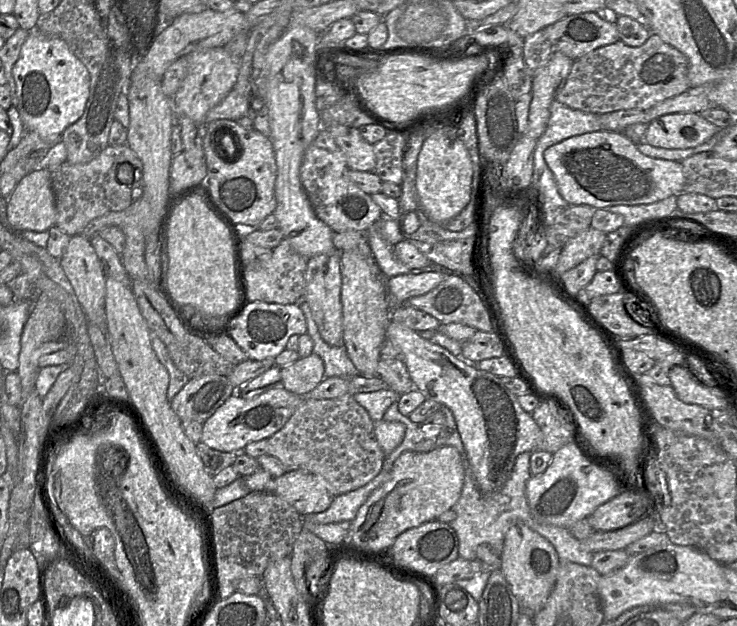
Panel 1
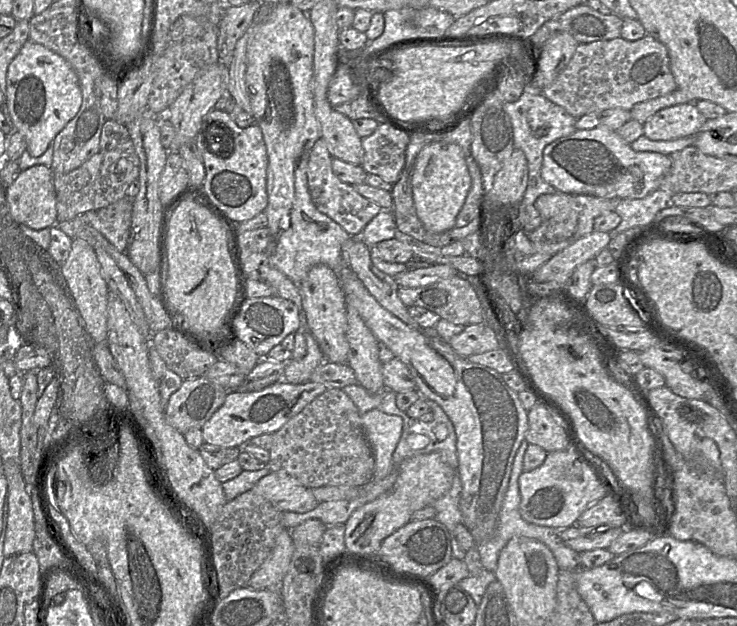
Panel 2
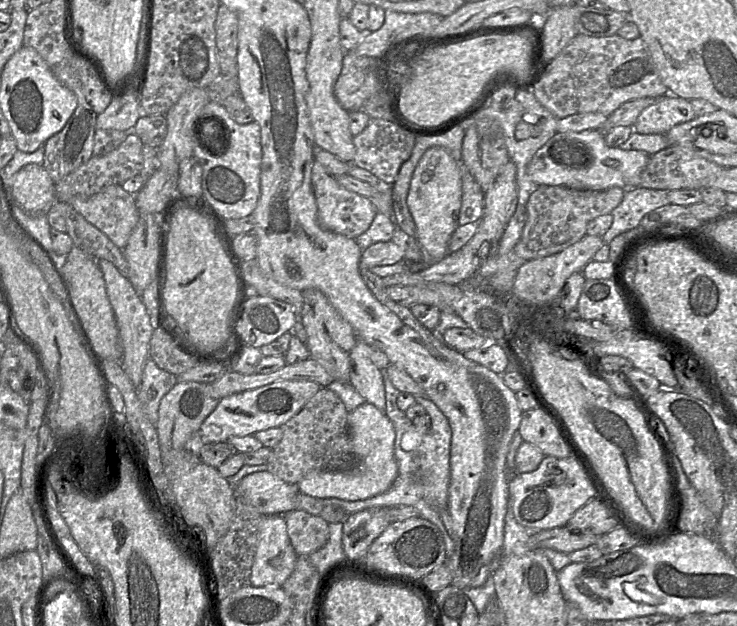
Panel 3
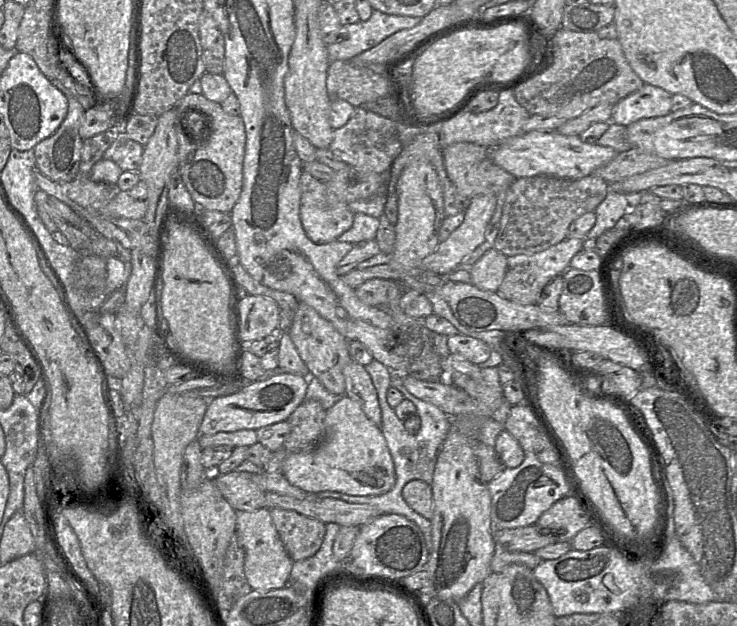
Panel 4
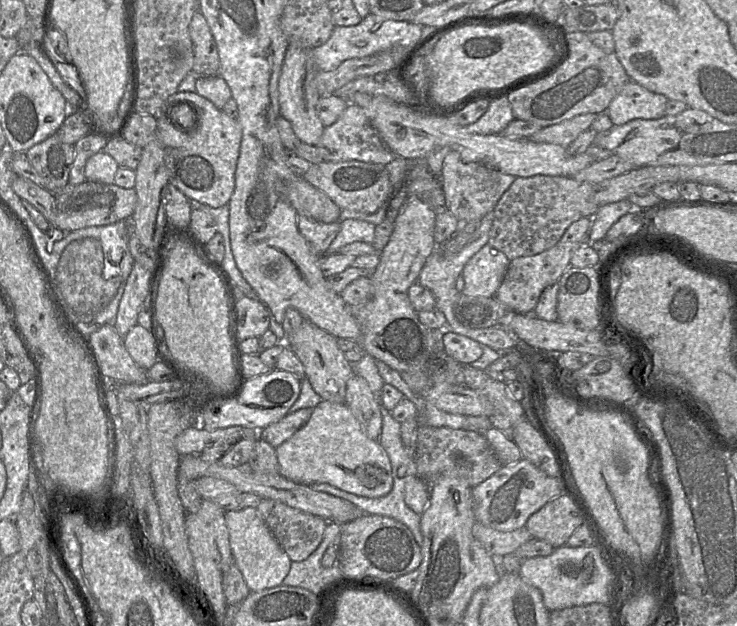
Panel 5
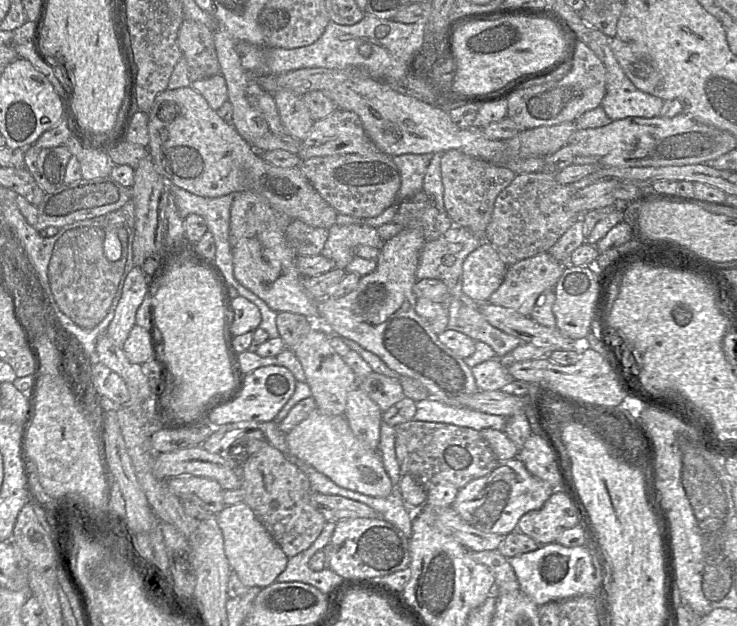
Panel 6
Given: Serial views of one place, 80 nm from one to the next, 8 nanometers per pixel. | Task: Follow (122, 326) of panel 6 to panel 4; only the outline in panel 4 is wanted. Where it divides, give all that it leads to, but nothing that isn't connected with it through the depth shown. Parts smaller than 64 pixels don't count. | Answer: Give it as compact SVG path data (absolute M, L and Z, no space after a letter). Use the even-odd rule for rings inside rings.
M141 249L131 251L132 270L125 286L124 304L132 310L140 311L150 296L153 257Z

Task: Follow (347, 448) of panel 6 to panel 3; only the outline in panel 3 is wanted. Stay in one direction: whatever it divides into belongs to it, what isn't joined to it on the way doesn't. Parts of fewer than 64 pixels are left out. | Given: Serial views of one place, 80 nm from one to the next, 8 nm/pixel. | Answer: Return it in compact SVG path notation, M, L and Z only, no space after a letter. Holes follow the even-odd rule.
M368 402L349 412L348 429L350 444L357 460L348 457L338 465L350 464L348 469L312 470L297 483L300 493L314 498L339 498L346 501L365 500L386 492L398 476L397 462L394 456L395 429L385 413Z

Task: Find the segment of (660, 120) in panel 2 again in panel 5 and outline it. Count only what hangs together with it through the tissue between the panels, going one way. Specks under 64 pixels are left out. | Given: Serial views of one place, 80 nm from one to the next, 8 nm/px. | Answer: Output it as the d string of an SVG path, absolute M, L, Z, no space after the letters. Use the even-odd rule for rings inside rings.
M629 80L609 104L606 114L614 126L634 119L658 119L666 115L668 98Z

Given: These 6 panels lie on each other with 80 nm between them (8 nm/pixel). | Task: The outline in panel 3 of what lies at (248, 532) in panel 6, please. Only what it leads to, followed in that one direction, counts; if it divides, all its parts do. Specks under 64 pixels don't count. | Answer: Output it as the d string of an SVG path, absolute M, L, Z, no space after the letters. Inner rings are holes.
M264 515L251 568L250 586L281 588L294 571L297 554L283 516Z

